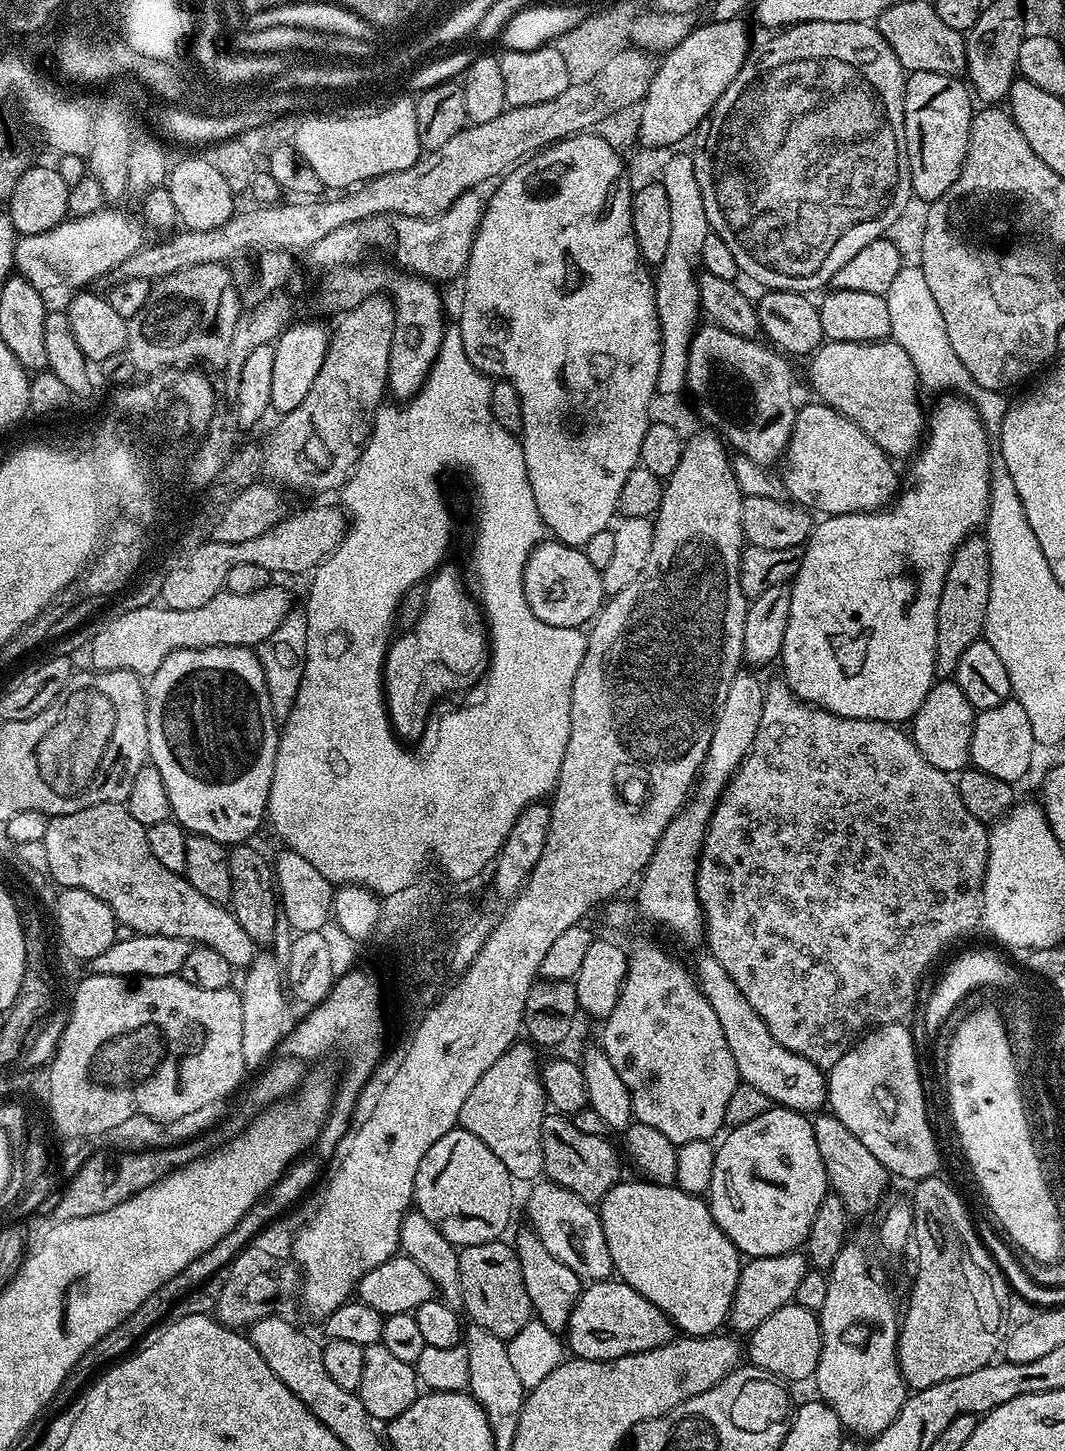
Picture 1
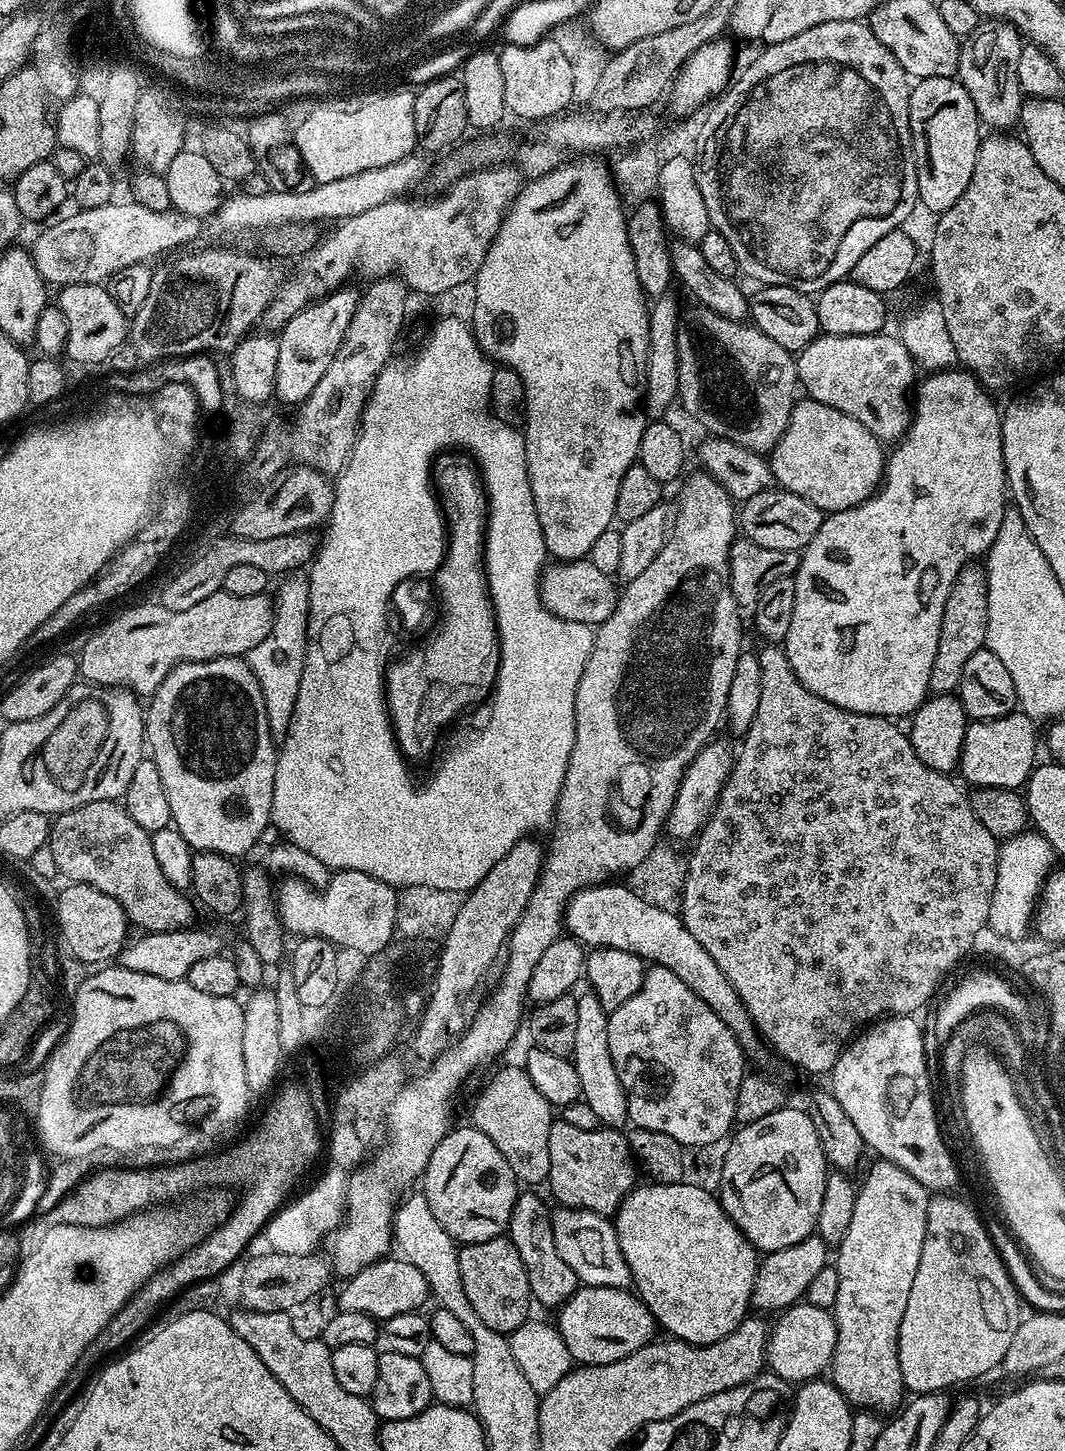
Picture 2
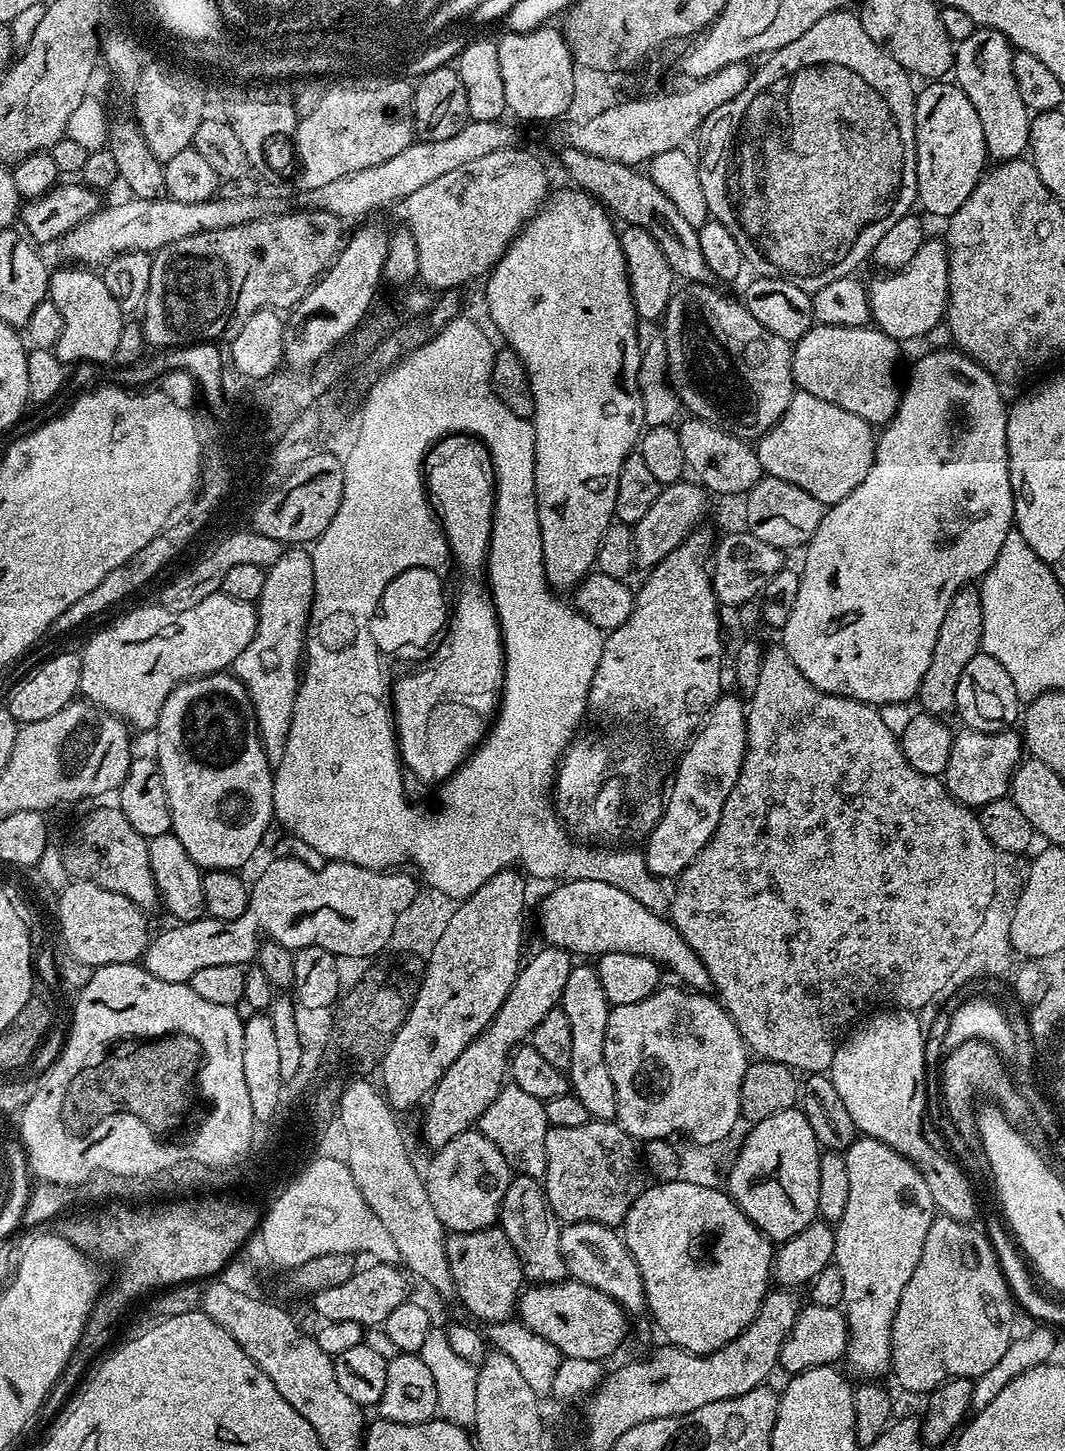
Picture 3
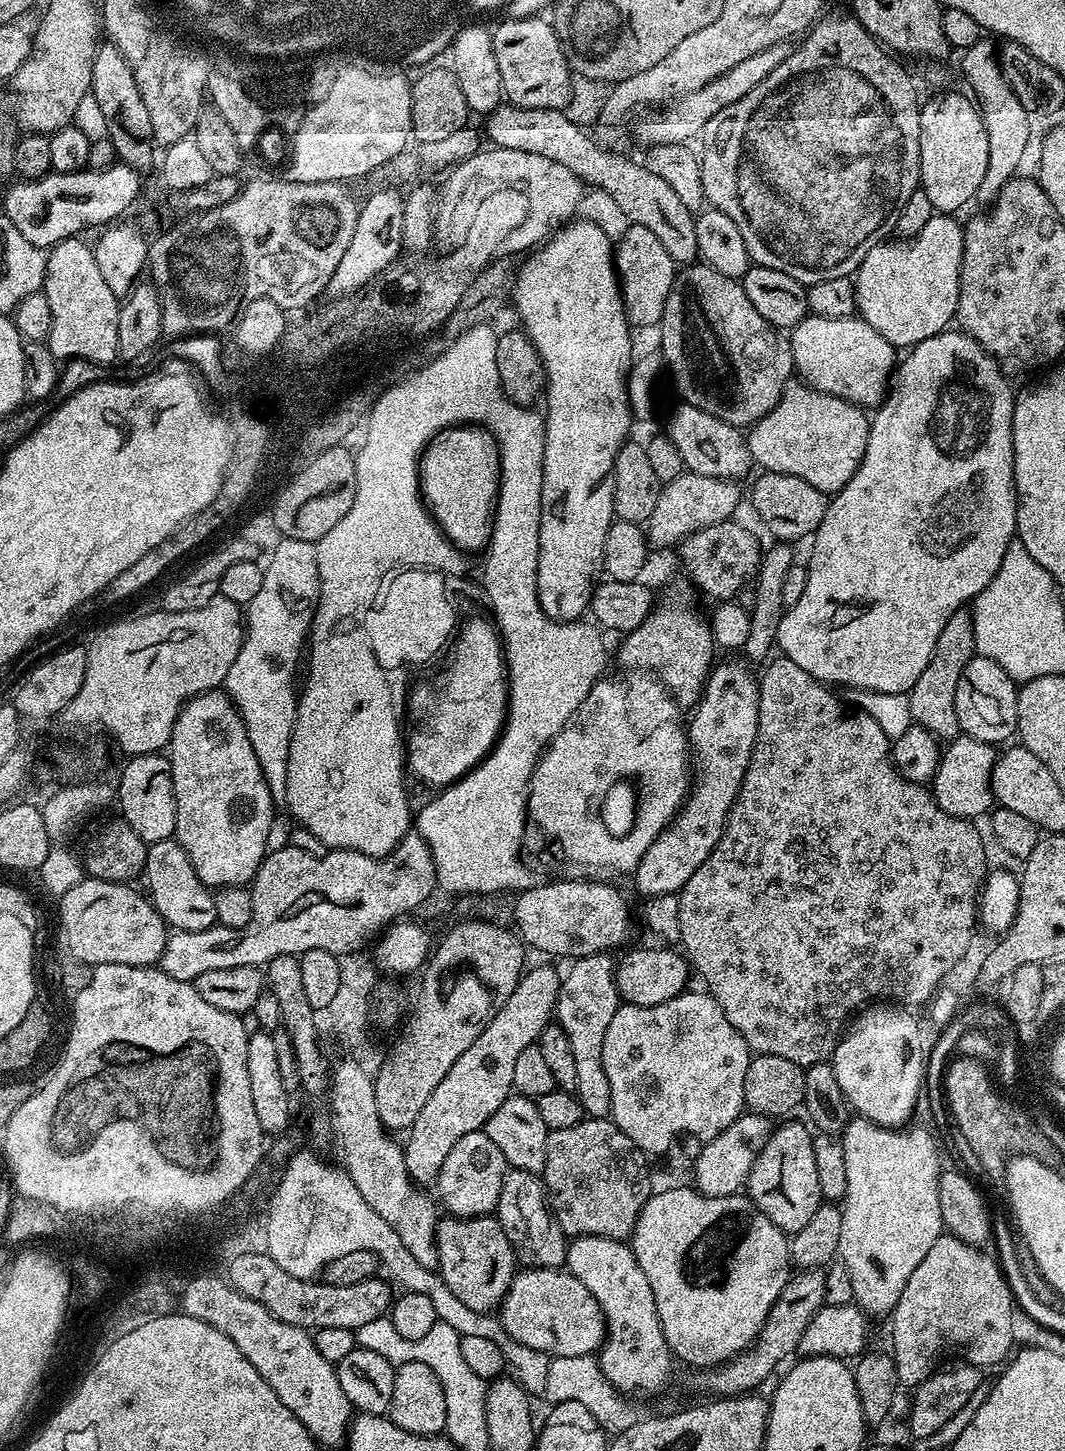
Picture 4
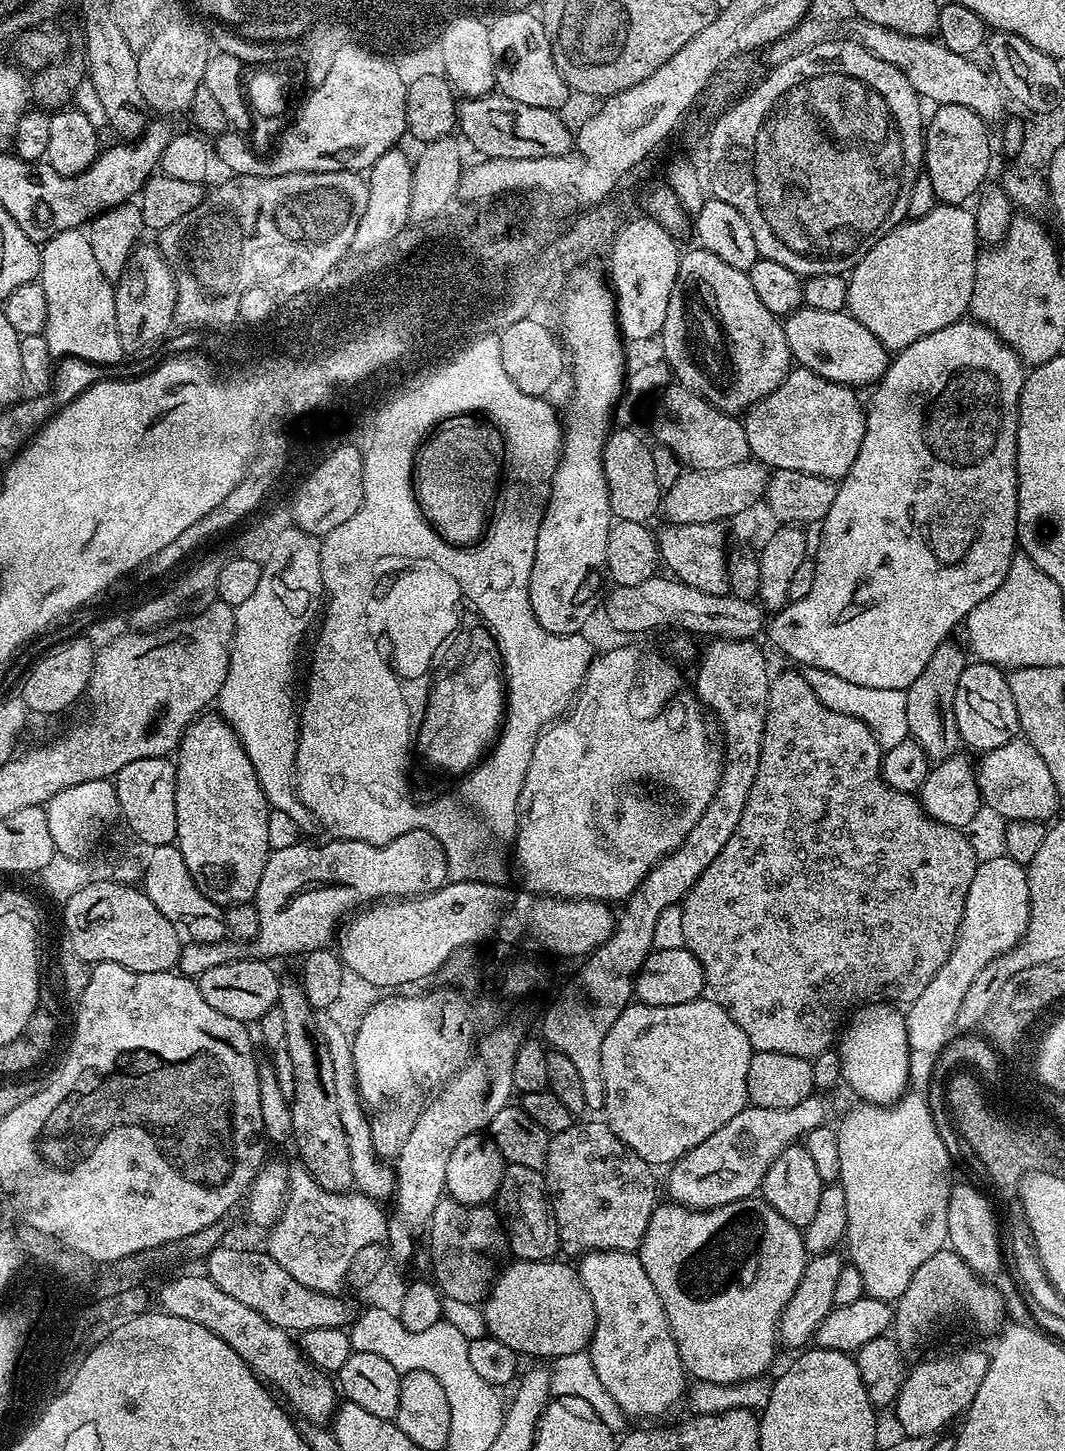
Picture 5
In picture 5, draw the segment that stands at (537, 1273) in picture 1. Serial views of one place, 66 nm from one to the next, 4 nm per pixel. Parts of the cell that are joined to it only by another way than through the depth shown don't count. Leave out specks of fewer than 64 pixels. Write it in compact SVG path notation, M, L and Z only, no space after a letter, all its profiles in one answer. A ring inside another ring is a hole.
M508 1164L496 1192L494 1207L503 1223L506 1248L518 1260L551 1260L560 1252L558 1222L548 1200L548 1187L541 1169Z

